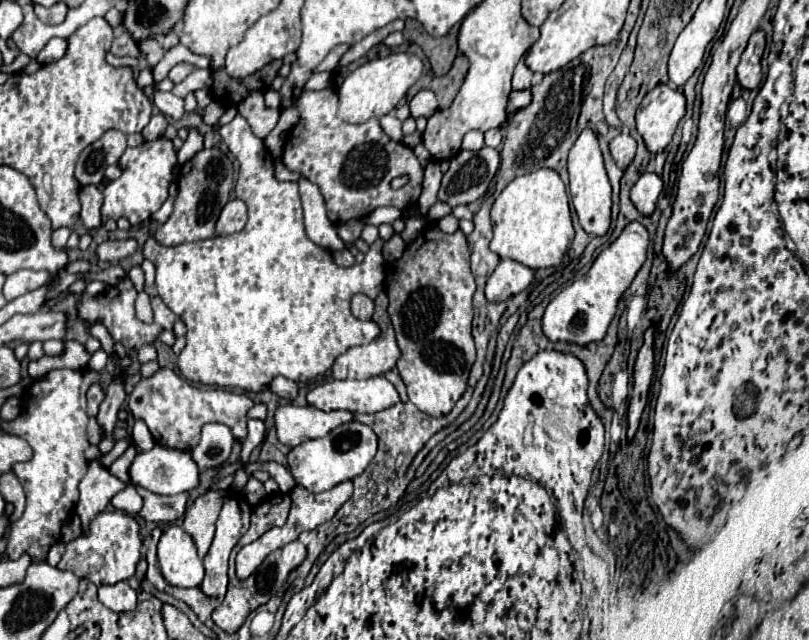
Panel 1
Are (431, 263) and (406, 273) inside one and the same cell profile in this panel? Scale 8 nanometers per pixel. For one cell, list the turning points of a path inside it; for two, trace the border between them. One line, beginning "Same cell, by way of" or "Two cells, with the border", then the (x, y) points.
Same cell, by way of (415, 262)

